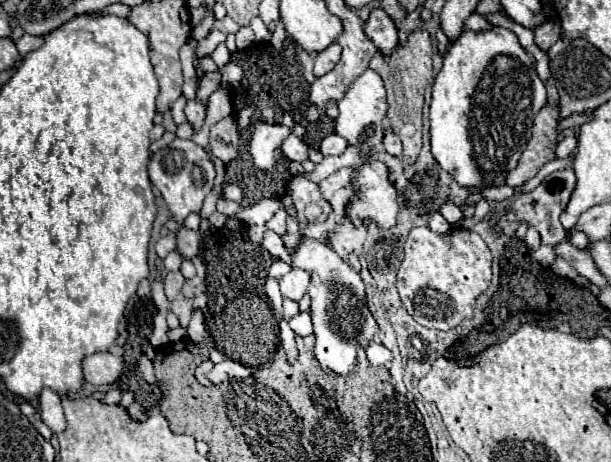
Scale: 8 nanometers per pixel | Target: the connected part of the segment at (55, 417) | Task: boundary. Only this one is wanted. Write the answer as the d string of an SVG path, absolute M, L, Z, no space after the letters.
M46 387L42 389L38 401L40 401L42 421L52 429L52 433L62 433L66 429L66 417L60 405L60 395Z

